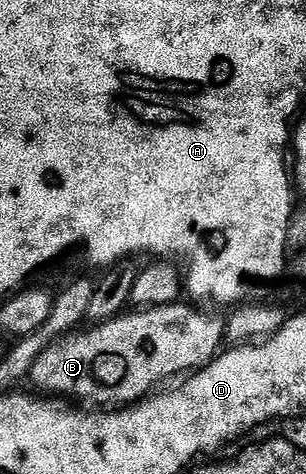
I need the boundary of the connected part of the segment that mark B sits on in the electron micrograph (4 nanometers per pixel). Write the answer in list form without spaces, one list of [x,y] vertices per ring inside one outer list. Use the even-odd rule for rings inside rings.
[[[185,301],[146,306],[144,309],[122,313],[115,319],[108,319],[106,323],[90,326],[90,331],[81,329],[76,333],[63,335],[50,347],[45,347],[43,353],[39,353],[33,368],[29,370],[28,382],[34,383],[38,392],[48,393],[53,397],[68,397],[73,401],[81,398],[82,404],[96,405],[101,409],[120,409],[132,405],[146,398],[156,388],[153,387],[156,383],[161,383],[172,375],[184,376],[186,373],[200,371],[212,359],[217,358],[225,339],[226,320],[216,319],[205,311],[208,310]]]

